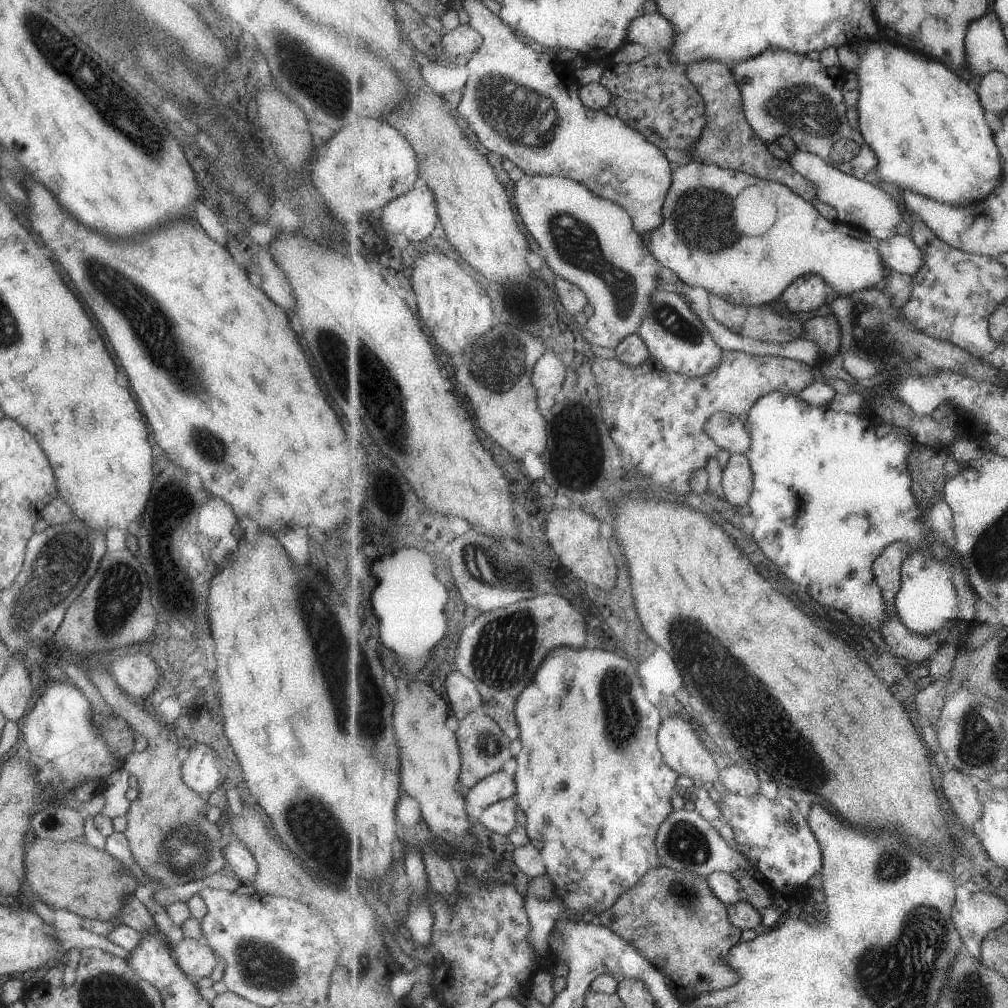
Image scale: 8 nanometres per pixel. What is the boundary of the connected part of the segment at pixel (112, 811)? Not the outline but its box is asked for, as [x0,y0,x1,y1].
[97,770,130,818]

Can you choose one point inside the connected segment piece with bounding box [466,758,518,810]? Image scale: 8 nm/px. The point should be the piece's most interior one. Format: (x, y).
(501, 785)

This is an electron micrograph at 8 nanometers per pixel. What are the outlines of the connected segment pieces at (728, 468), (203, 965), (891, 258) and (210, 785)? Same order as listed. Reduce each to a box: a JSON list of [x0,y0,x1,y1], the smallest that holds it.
[[721,454,754,506],[172,937,217,982],[879,235,925,276],[181,744,226,797]]

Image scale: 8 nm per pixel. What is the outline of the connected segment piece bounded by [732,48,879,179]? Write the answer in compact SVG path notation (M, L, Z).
M768 48L757 58L736 63L732 71L744 98L746 118L759 138L767 144L777 143L781 136L790 136L799 150L820 156L827 164L860 179L865 178L871 170L877 169L877 153L867 144L859 129L849 126L845 117L848 106L845 103L843 86L849 74L845 68L825 68L820 59L811 60L809 56L783 48Z

